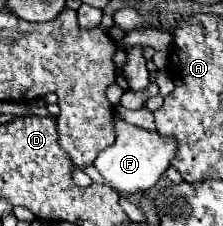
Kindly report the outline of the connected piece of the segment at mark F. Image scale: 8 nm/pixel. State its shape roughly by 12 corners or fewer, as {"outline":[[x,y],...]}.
{"outline":[[113,118],[95,168],[119,194],[153,188],[177,140]]}

